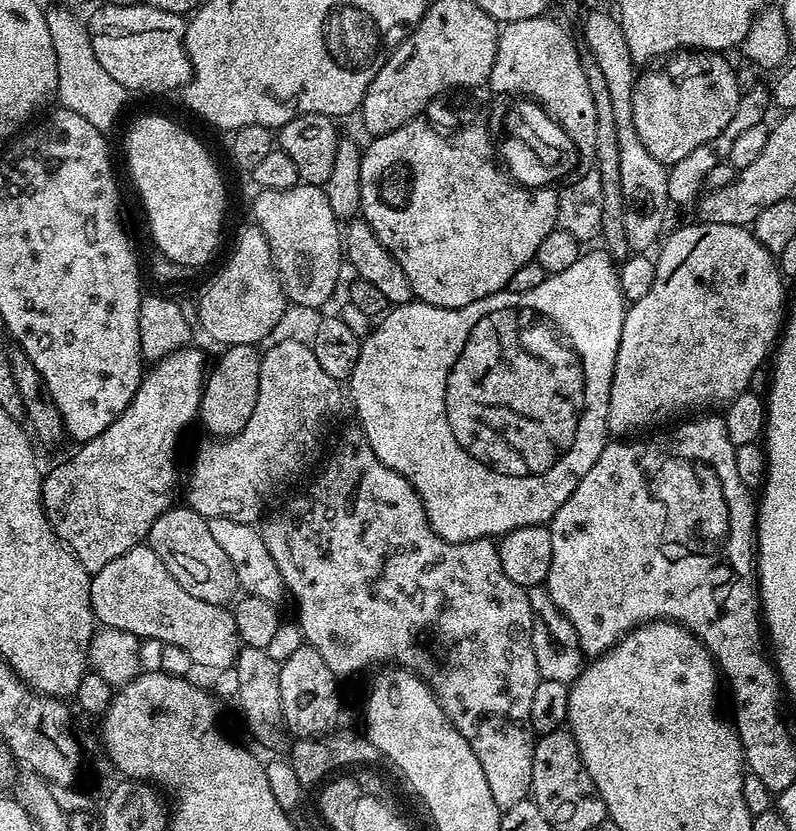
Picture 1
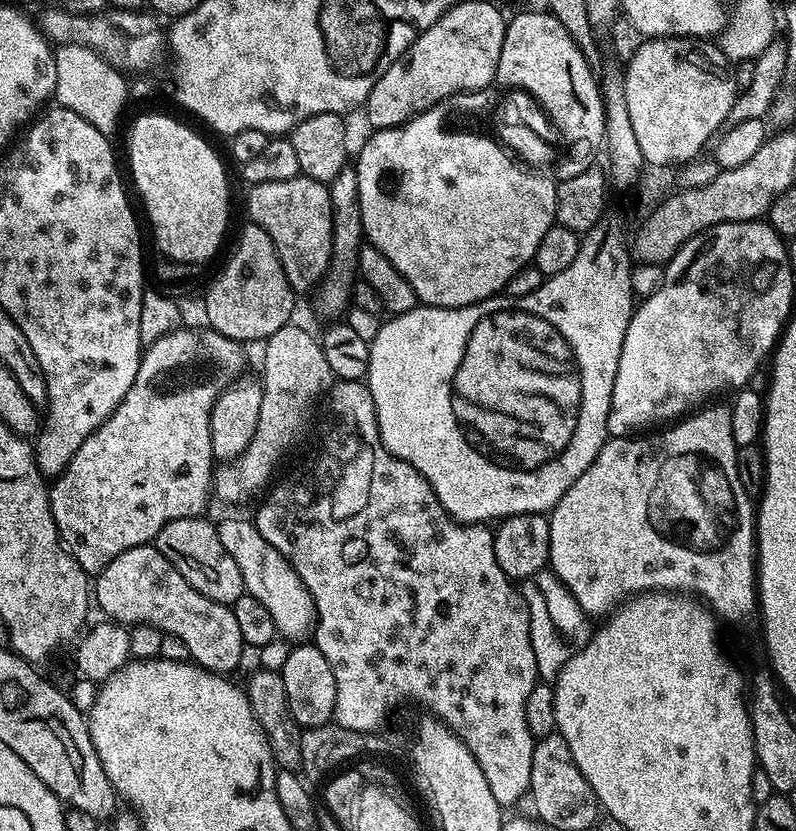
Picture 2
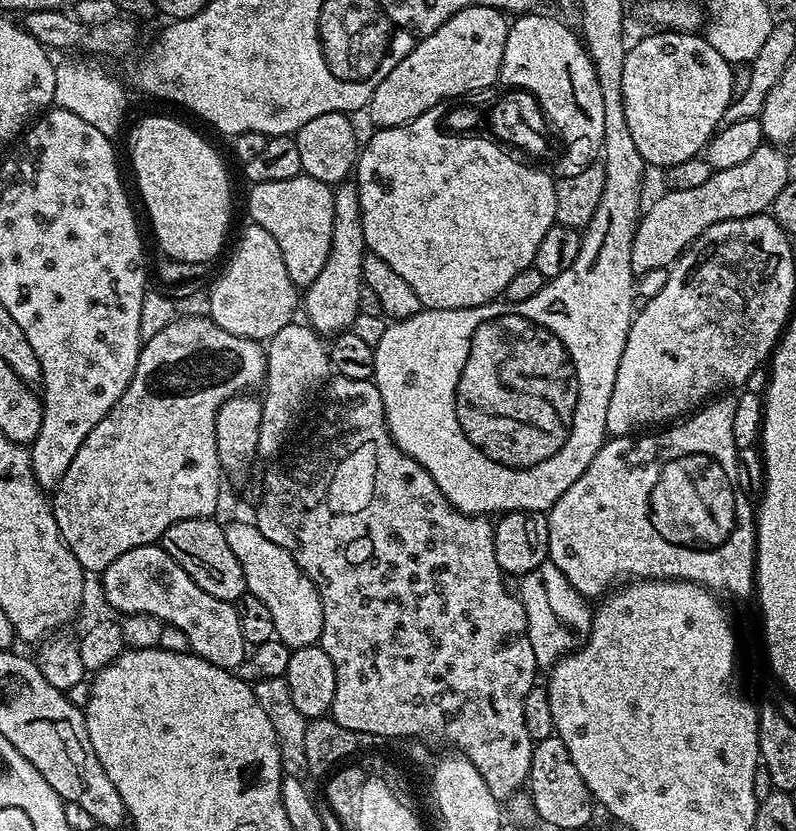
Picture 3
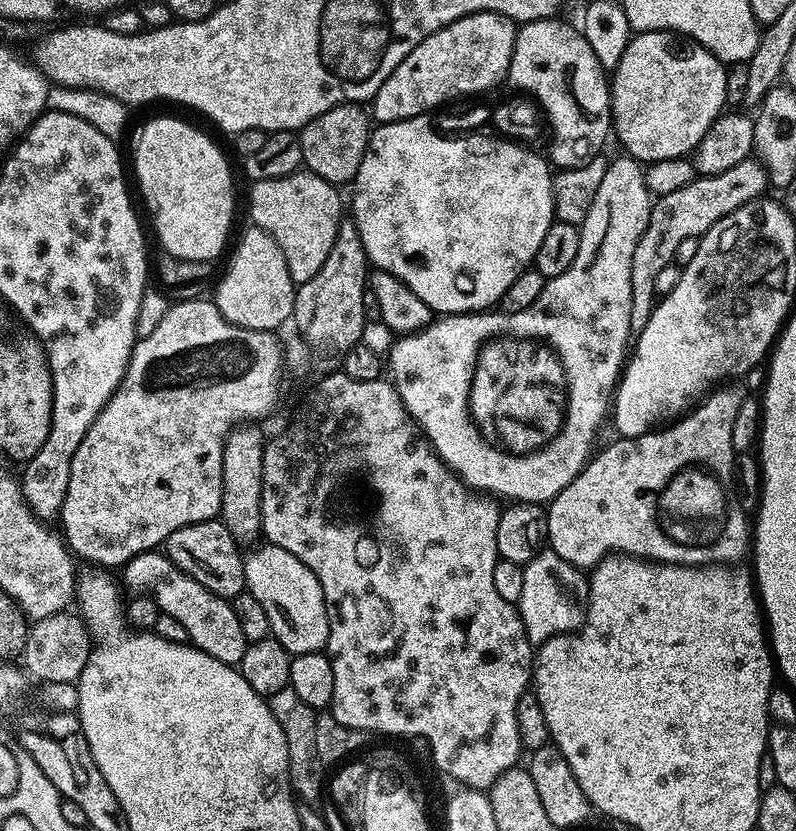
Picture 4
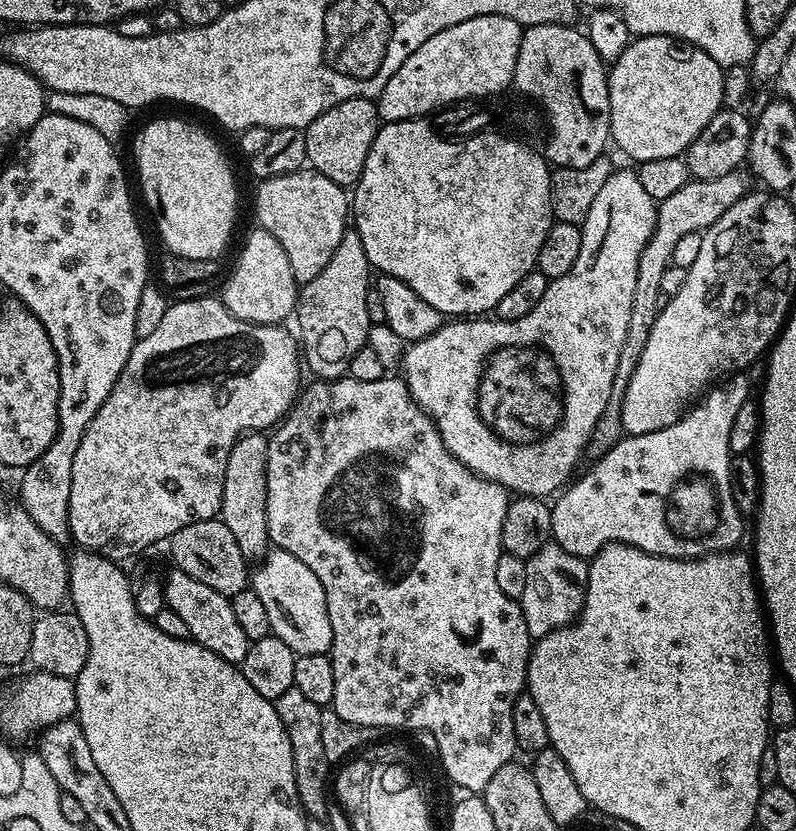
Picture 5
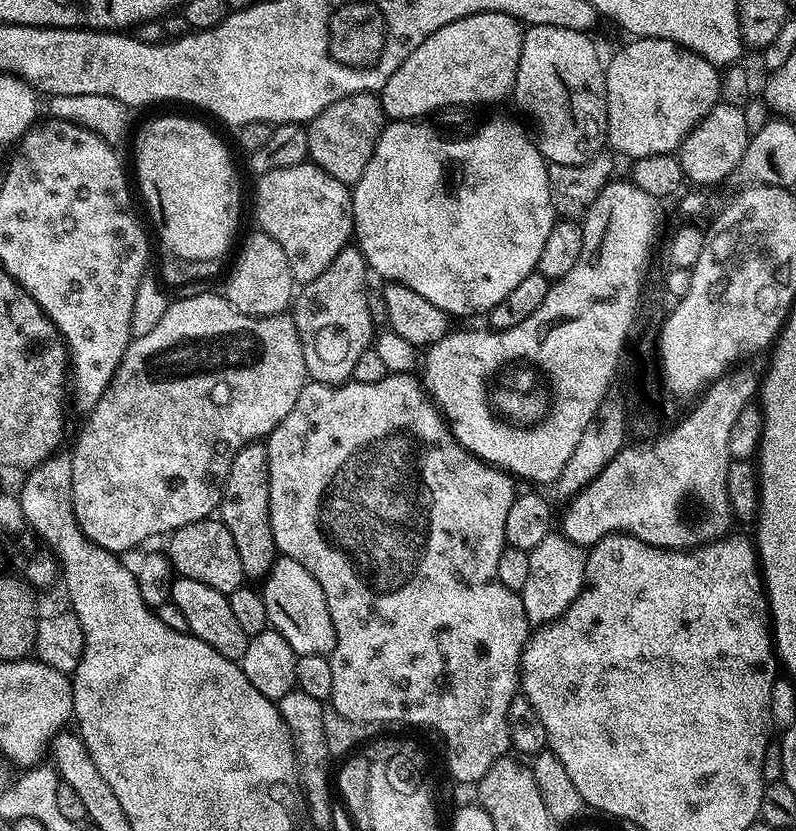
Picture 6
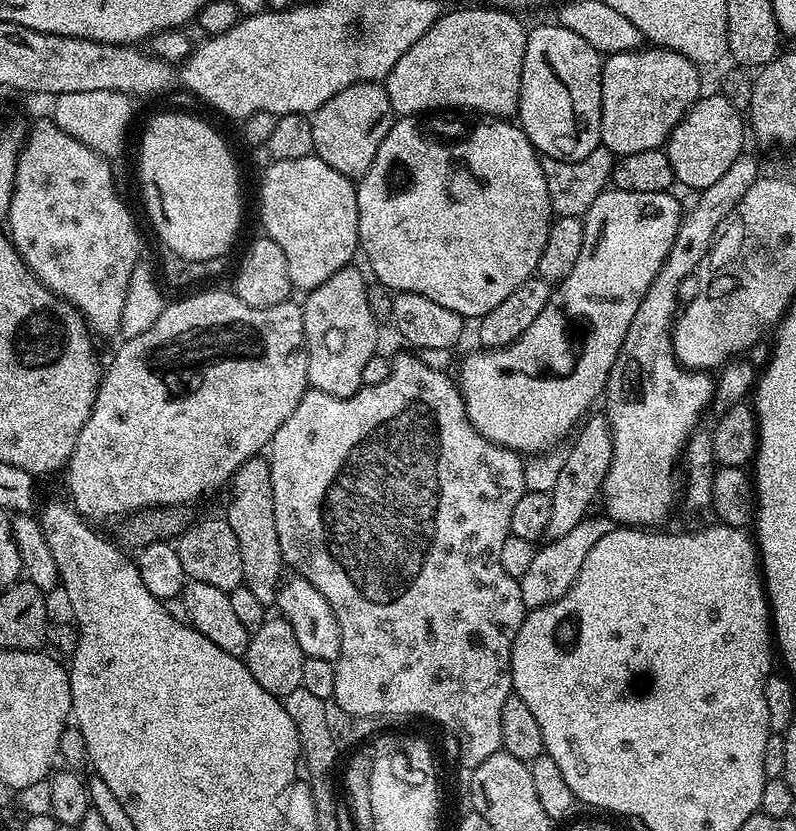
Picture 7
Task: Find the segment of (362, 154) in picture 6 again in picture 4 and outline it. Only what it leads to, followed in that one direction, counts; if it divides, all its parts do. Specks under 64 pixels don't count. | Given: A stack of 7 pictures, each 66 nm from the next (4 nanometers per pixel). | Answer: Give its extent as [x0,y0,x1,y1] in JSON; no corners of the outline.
[299,103,370,186]

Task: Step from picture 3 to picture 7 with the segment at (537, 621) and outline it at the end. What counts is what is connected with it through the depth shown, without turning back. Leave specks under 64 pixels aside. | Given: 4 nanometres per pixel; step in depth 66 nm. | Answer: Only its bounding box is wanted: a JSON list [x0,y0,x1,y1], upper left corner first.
[518,518,614,610]

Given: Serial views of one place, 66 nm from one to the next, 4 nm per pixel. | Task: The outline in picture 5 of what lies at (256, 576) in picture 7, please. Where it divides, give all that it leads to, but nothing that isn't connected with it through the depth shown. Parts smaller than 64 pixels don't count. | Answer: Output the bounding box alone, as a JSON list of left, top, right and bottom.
[219,431,270,562]

